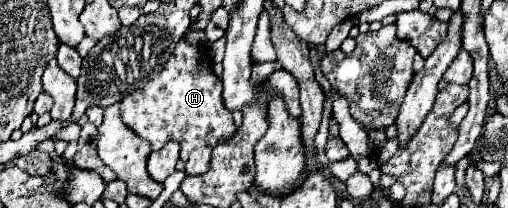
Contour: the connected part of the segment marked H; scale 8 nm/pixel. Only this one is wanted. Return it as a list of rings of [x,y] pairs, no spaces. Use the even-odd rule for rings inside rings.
[[[183,40],[177,42],[171,58],[155,80],[121,100],[121,118],[139,138],[151,142],[151,150],[159,150],[169,140],[177,140],[181,144],[181,158],[187,164],[187,174],[207,172],[211,150],[219,140],[235,132],[231,112],[225,110],[221,98],[221,80],[211,70],[207,50]]]

